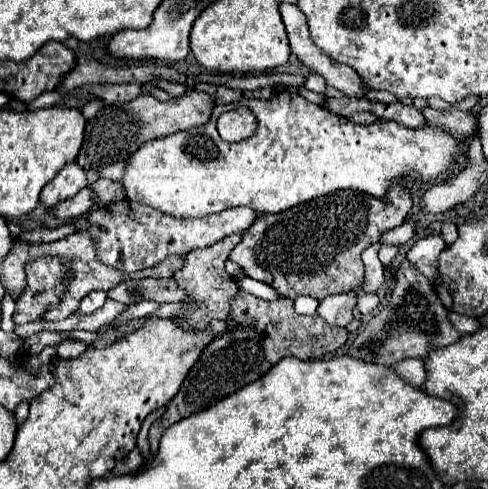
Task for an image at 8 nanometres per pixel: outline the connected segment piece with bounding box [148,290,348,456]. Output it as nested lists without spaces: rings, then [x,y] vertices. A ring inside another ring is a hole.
[[[240,290],[234,296],[230,318],[238,324],[238,328],[226,332],[222,338],[216,338],[202,352],[200,360],[192,366],[186,380],[182,382],[178,394],[166,406],[164,416],[156,422],[156,426],[150,428],[148,440],[150,440],[152,456],[158,454],[160,436],[166,428],[196,412],[210,408],[218,400],[224,400],[242,386],[258,380],[284,356],[294,356],[298,360],[326,358],[334,354],[340,346],[344,346],[348,340],[346,328],[332,328],[320,316],[300,316],[294,312],[292,300],[286,298],[280,298],[276,302],[266,302]]]

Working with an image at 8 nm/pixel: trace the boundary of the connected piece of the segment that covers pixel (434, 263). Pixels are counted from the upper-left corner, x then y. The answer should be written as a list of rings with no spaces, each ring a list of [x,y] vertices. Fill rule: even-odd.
[[[428,236],[418,240],[406,254],[406,258],[414,264],[414,268],[428,278],[430,286],[436,286],[438,282],[438,256],[444,248],[446,244],[440,236]]]

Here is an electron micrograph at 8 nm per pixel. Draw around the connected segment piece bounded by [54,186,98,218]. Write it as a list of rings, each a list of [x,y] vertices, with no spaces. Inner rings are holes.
[[[86,186],[84,190],[80,190],[76,196],[72,196],[70,200],[60,202],[54,212],[58,218],[80,218],[86,216],[94,206],[98,206],[94,202],[94,192],[90,186]]]

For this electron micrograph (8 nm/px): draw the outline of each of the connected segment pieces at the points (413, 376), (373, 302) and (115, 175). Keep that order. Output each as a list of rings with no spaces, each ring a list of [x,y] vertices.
[[[422,358],[402,360],[402,362],[394,364],[394,370],[398,370],[398,374],[402,374],[406,380],[410,380],[418,388],[422,388],[424,382],[426,382],[426,368],[424,368]]]
[[[361,294],[358,298],[357,309],[361,314],[369,314],[374,312],[374,308],[380,304],[380,300],[376,294]]]
[[[120,160],[120,162],[116,162],[116,164],[110,164],[110,166],[102,168],[100,176],[102,176],[102,178],[110,178],[110,180],[122,180],[124,170],[126,170],[126,160]]]

